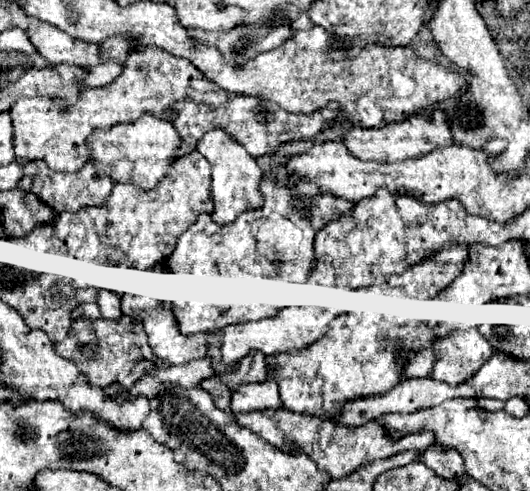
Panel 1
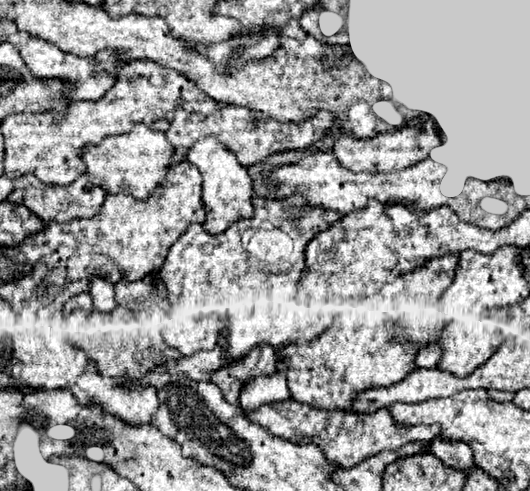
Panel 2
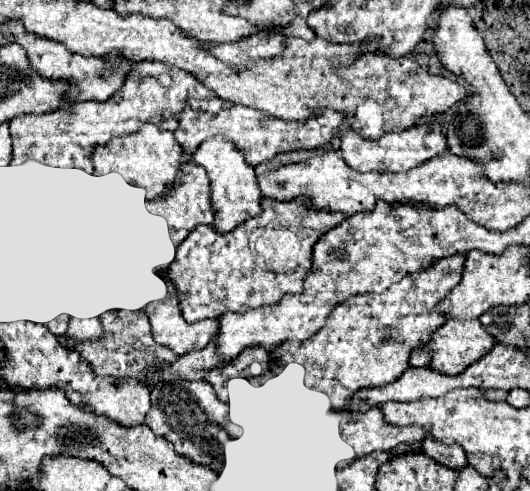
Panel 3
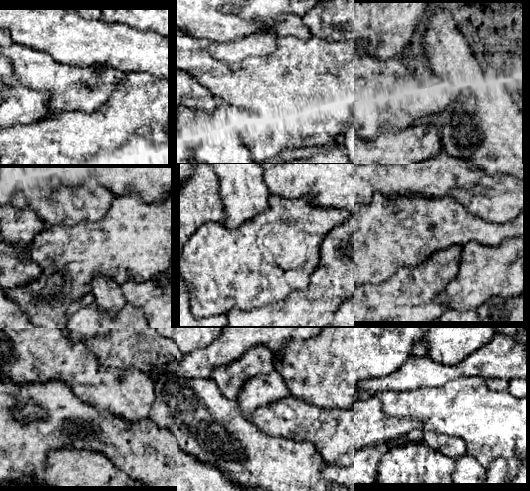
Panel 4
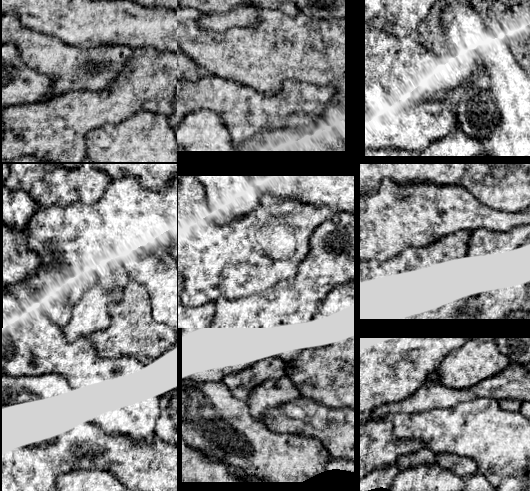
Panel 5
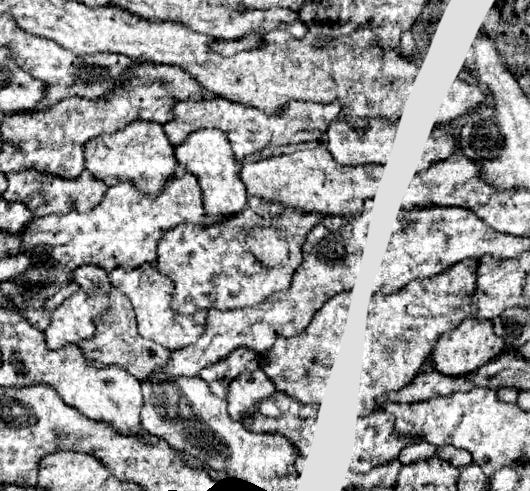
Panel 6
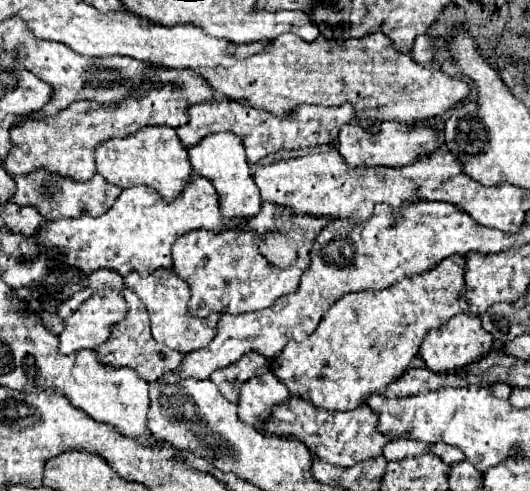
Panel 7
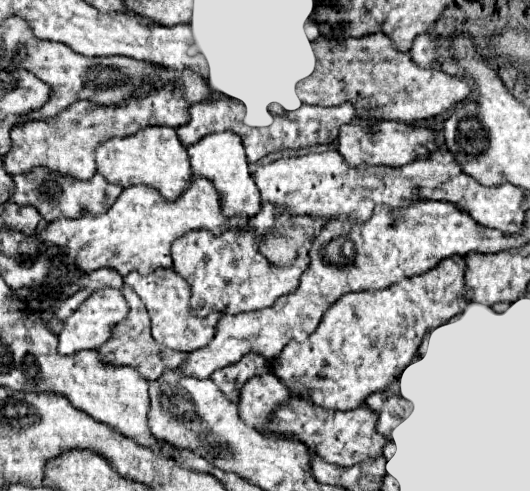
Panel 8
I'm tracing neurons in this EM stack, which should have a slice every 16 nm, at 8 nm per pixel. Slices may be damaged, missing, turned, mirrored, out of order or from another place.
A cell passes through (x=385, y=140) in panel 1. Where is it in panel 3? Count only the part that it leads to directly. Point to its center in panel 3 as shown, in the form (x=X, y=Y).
(x=397, y=152)

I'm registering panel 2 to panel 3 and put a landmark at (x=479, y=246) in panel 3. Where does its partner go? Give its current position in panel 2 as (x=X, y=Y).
(x=471, y=246)

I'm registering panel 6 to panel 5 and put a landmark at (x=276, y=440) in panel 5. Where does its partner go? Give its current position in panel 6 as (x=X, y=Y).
(x=253, y=441)

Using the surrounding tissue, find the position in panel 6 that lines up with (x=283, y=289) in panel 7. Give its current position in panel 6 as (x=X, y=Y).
(x=274, y=286)

